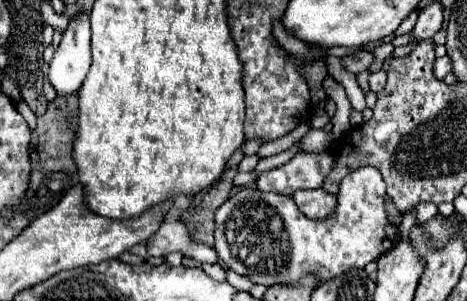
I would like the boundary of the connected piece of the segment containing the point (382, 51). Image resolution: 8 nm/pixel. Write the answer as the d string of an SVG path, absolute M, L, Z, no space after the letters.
M383 43L372 51L374 54L374 62L370 66L370 72L377 72L383 67L383 63L386 59L391 57L394 46L391 43Z

